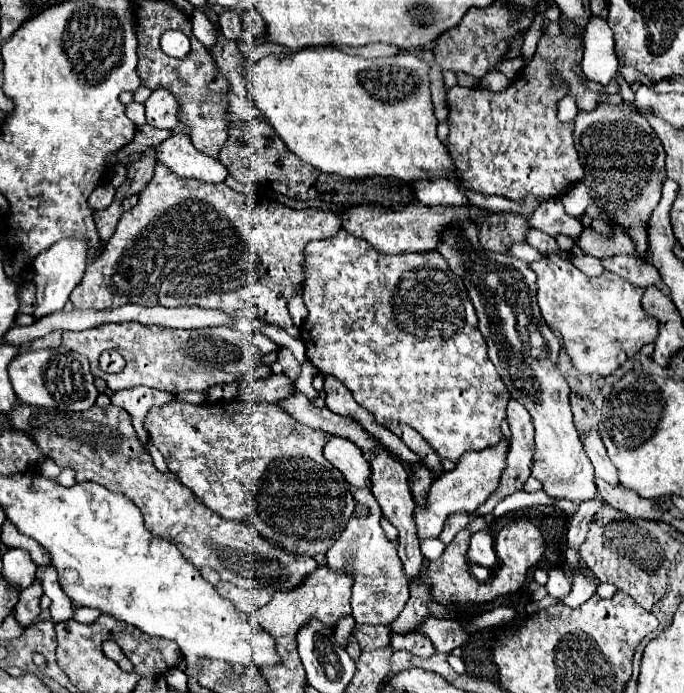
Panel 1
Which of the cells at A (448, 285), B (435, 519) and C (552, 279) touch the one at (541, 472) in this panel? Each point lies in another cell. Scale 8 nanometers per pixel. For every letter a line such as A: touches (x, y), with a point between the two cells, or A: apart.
A: touches (478, 320)
B: apart
C: touches (539, 308)

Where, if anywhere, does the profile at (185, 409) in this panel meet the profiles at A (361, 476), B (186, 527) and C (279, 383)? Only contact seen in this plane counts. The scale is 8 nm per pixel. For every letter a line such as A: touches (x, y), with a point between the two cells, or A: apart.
A: touches (334, 465)
B: touches (208, 506)
C: touches (255, 401)

